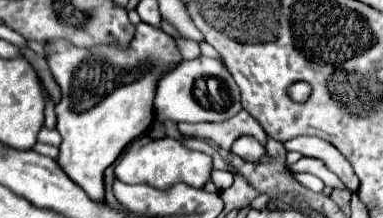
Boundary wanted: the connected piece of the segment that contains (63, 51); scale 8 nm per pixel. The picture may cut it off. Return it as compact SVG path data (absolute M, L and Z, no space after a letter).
M139 22L133 40L127 46L105 44L95 48L75 48L67 40L49 40L45 44L45 56L63 92L61 102L55 106L57 130L63 136L57 162L65 174L87 192L91 200L103 200L103 172L115 162L115 158L131 140L143 136L153 124L153 96L157 82L165 70L169 70L173 64L181 64L183 58L179 56L179 48L175 48L175 40L169 34L163 34L161 28Z

